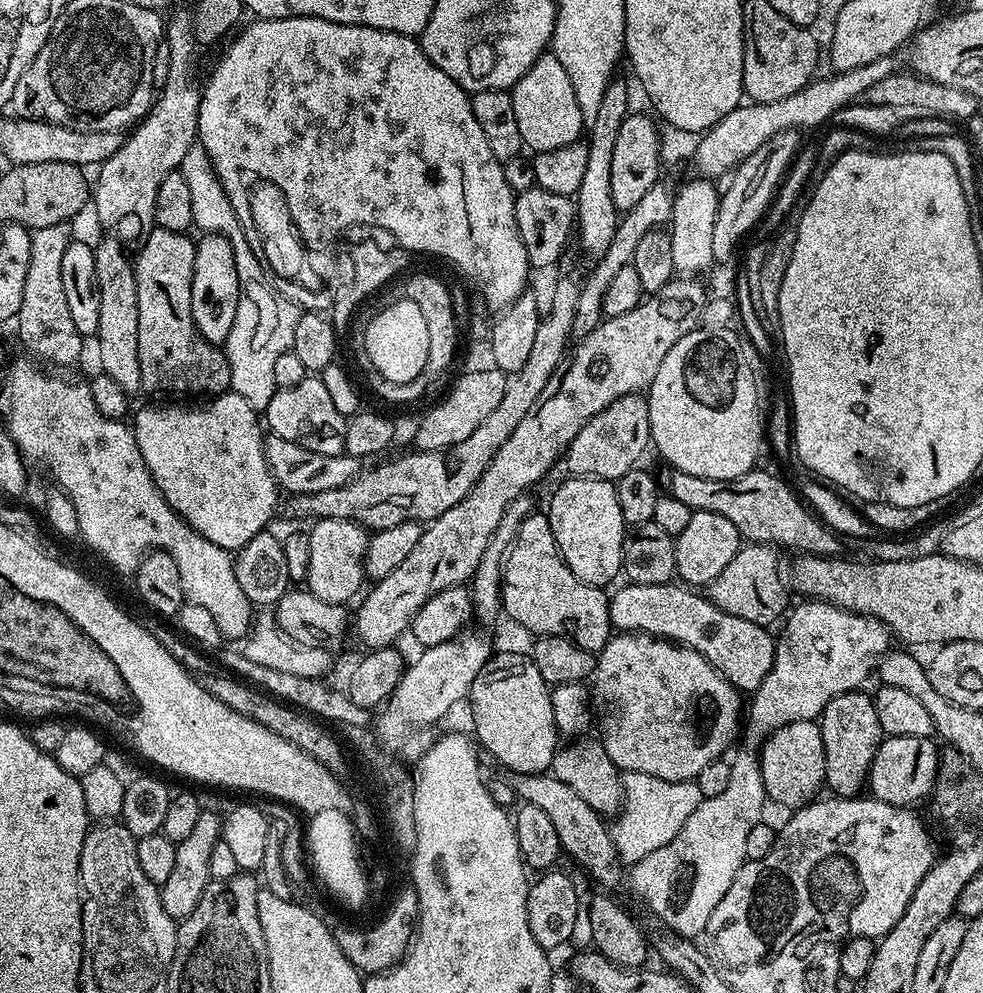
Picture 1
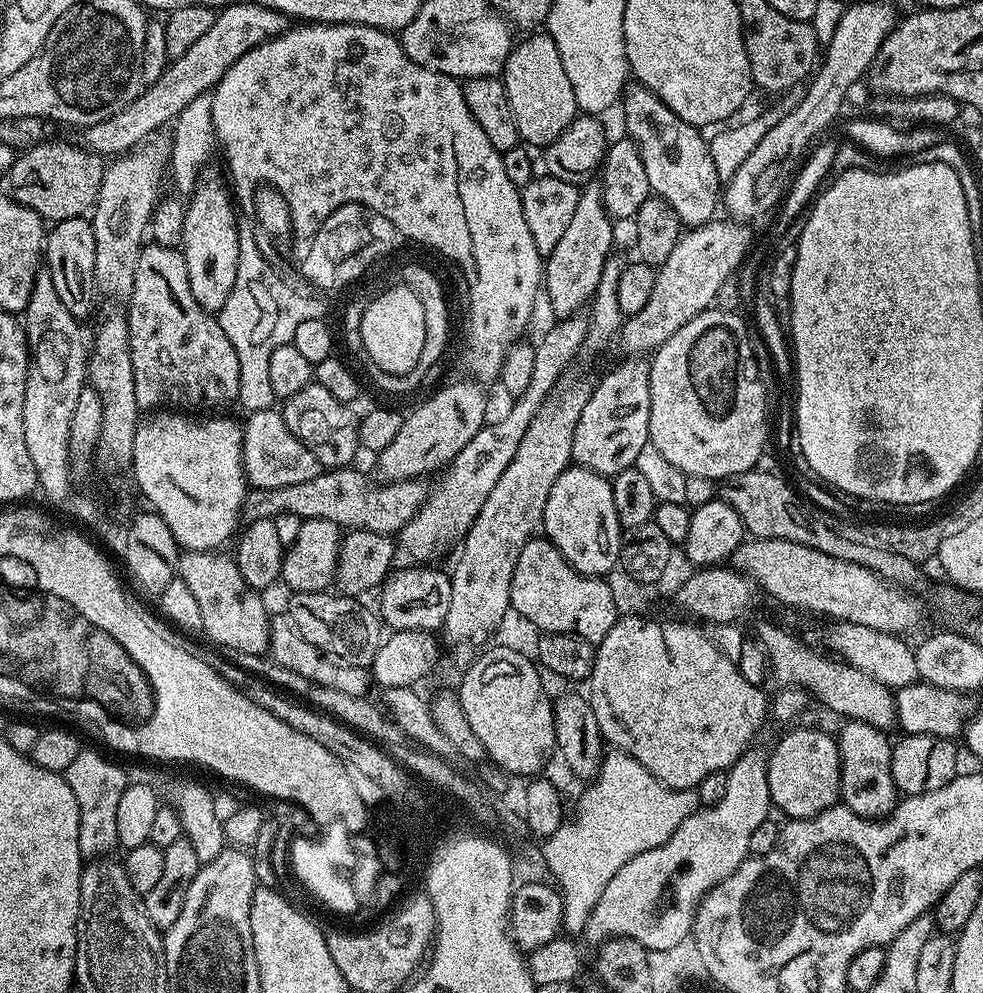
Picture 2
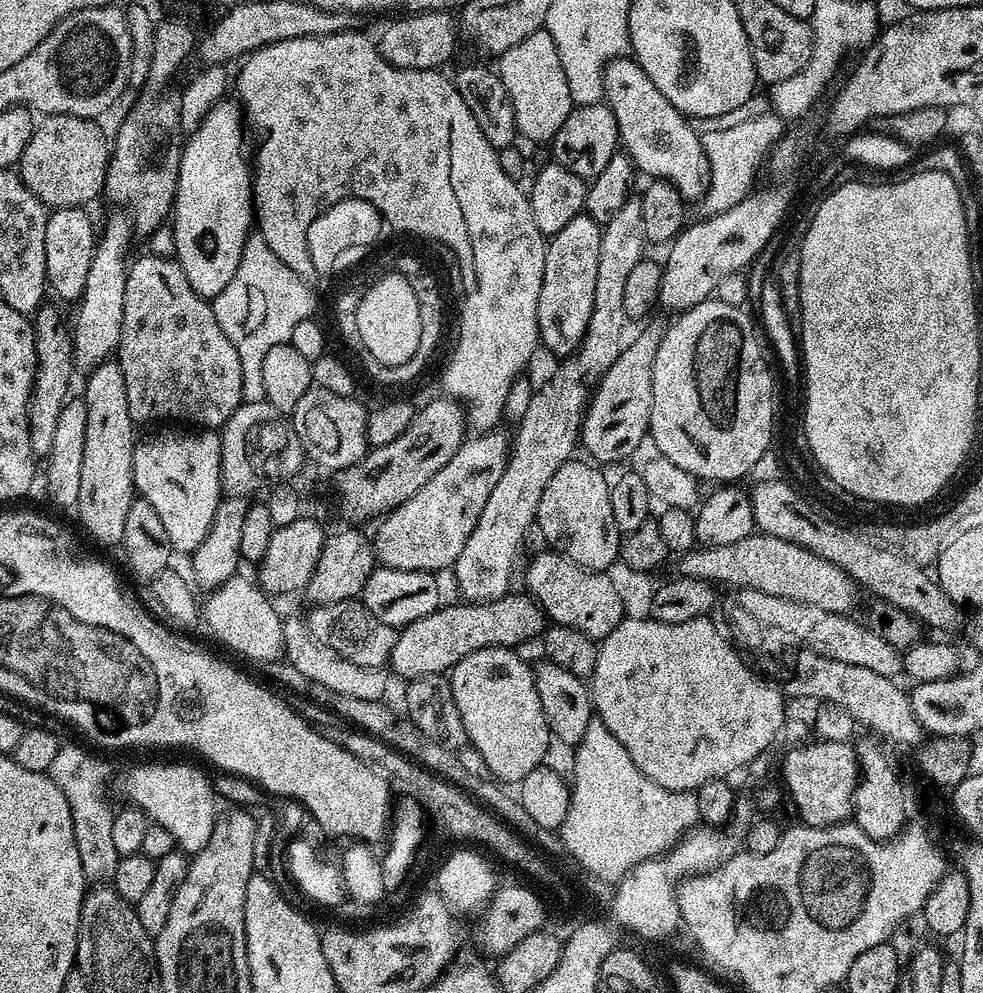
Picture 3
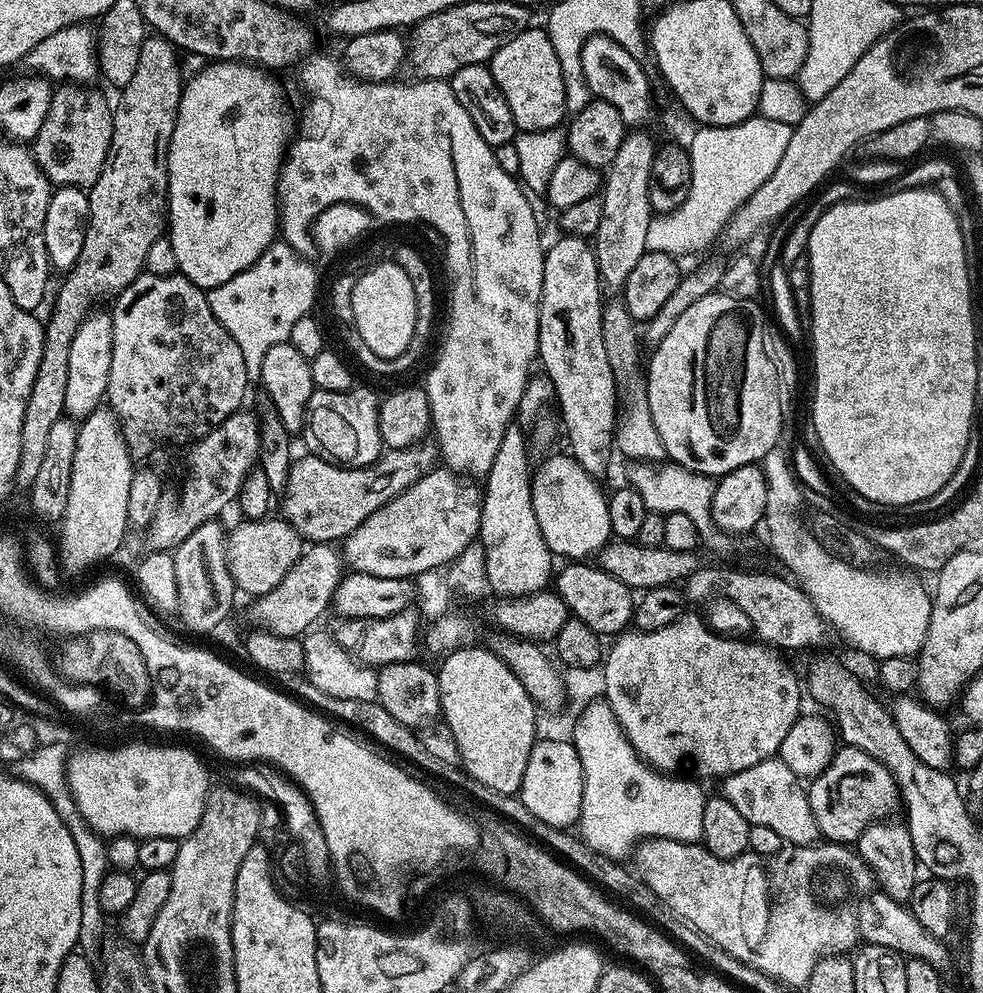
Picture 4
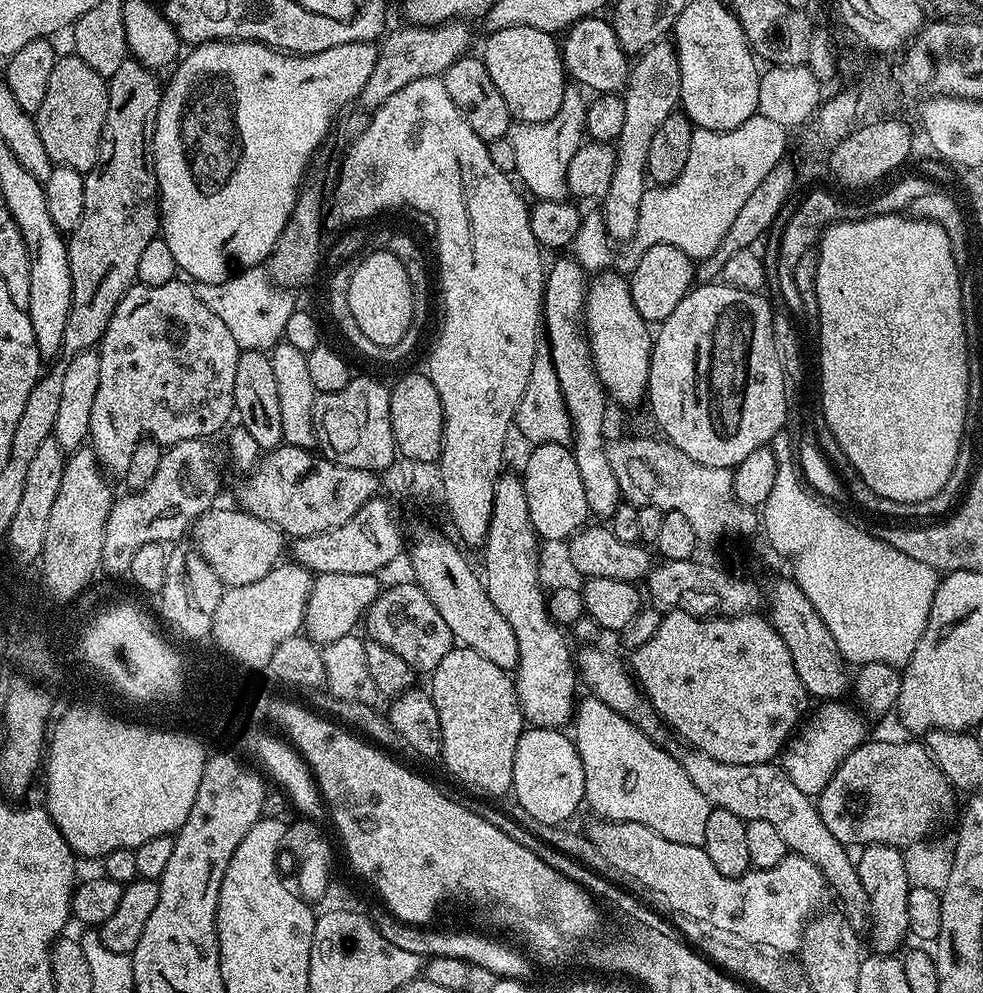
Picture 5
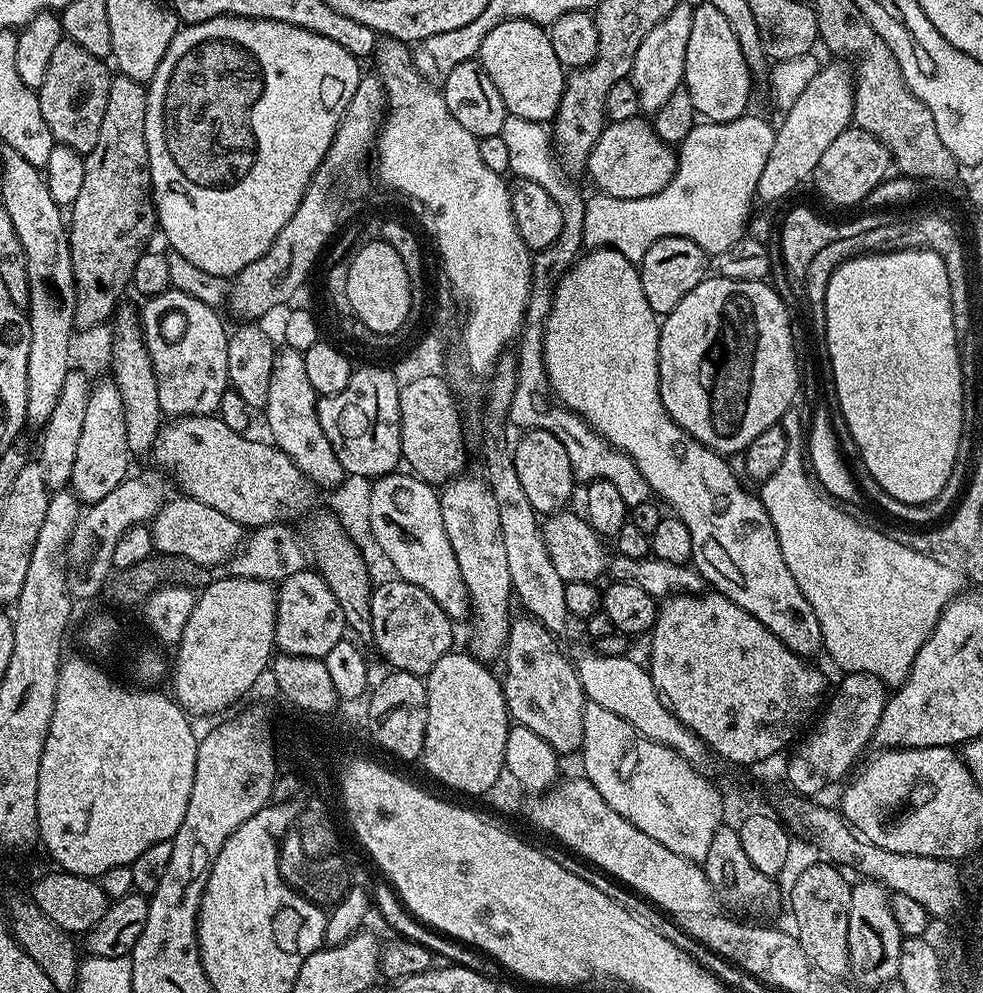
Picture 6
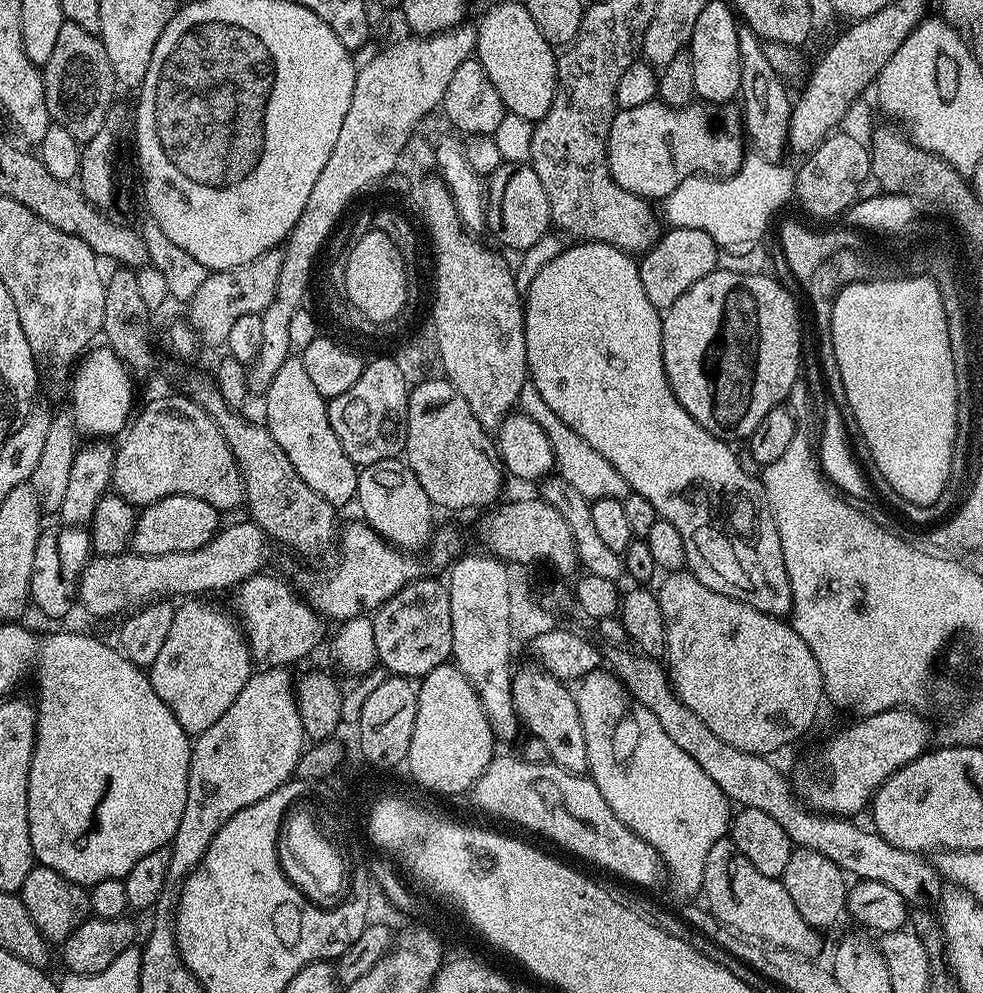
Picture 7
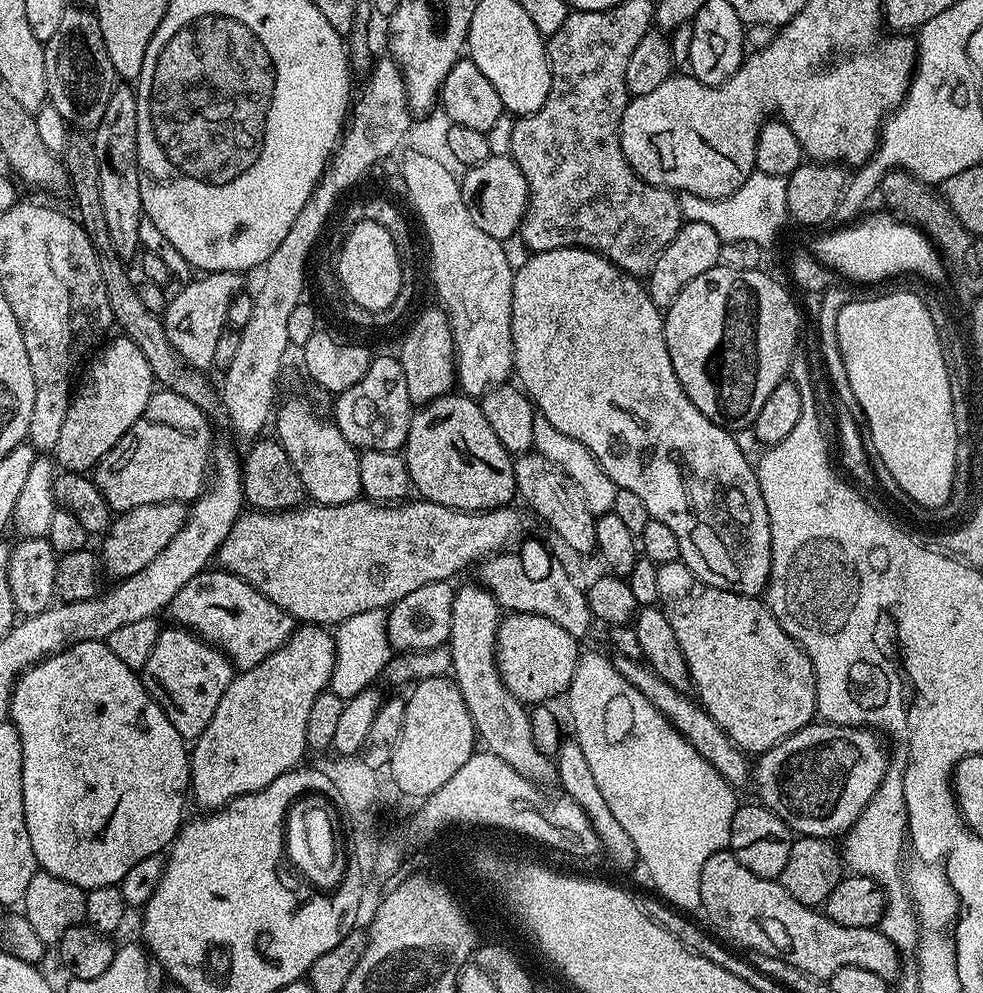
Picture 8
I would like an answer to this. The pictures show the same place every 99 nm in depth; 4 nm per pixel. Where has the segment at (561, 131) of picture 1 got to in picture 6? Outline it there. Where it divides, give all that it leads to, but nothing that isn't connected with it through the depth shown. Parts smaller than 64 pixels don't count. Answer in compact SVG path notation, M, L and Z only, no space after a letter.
M507 20L494 26L482 42L478 59L494 86L498 86L509 116L539 124L555 117L564 93L566 70L554 55L554 46L550 46L548 33L541 25L529 20Z

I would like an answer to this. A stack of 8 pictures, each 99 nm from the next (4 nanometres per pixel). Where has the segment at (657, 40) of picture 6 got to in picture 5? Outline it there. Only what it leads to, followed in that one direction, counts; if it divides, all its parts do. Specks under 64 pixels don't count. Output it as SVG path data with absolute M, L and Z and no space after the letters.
M667 39L639 53L631 65L628 82L622 89L626 118L622 134L614 141L616 165L610 182L610 190L602 198L602 213L609 241L628 242L638 226L639 206L646 189L648 151L654 134L680 103L680 67L675 43Z

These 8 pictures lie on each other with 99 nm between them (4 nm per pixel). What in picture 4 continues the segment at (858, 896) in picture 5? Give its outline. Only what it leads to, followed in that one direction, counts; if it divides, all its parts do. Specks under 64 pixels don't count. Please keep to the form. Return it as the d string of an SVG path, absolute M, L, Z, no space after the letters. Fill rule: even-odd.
M779 758L763 760L758 766L749 766L746 770L738 770L738 774L723 777L722 784L723 796L737 807L748 824L767 826L788 846L817 843L820 831L818 822L814 822L814 810L810 810L808 789L786 762ZM876 890L873 896L864 896L861 900L859 897L855 901L854 907L858 936L864 944L893 948L905 958L930 962L930 966L934 966L934 970L938 970L942 974L947 973L947 968L951 966L952 960L948 957L945 941L934 934L926 934L926 930L922 930L918 918L914 918L912 909L907 903L890 898L882 890Z

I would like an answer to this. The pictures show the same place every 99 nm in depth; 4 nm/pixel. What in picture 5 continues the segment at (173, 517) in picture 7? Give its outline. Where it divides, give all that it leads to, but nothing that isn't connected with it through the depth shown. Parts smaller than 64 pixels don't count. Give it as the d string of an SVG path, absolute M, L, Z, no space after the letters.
M220 507L209 508L192 523L190 537L196 551L227 587L246 586L250 582L258 582L258 578L266 578L266 574L281 563L280 550L286 542L284 533L270 522L254 518L239 507Z

